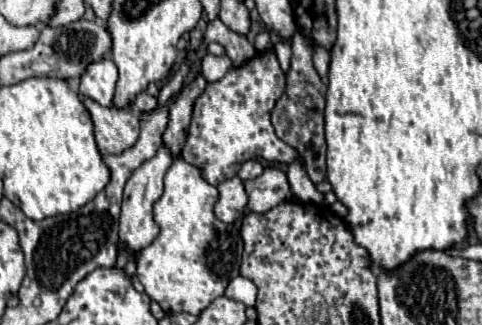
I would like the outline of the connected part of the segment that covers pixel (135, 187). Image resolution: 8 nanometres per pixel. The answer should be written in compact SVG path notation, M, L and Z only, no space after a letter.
M161 146L157 150L157 154L143 162L133 176L129 178L129 182L125 184L125 192L123 192L123 206L121 206L121 218L119 218L119 242L125 246L125 250L133 256L137 256L145 246L149 246L149 242L153 242L153 238L159 234L159 226L153 220L153 204L161 198L163 194L163 176L167 172L167 168L171 166L173 158L169 154L169 150L165 146Z

